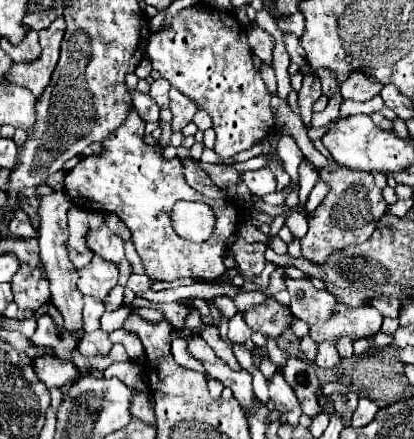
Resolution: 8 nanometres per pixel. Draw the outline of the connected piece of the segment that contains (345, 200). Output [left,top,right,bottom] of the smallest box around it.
[300,167,388,263]

